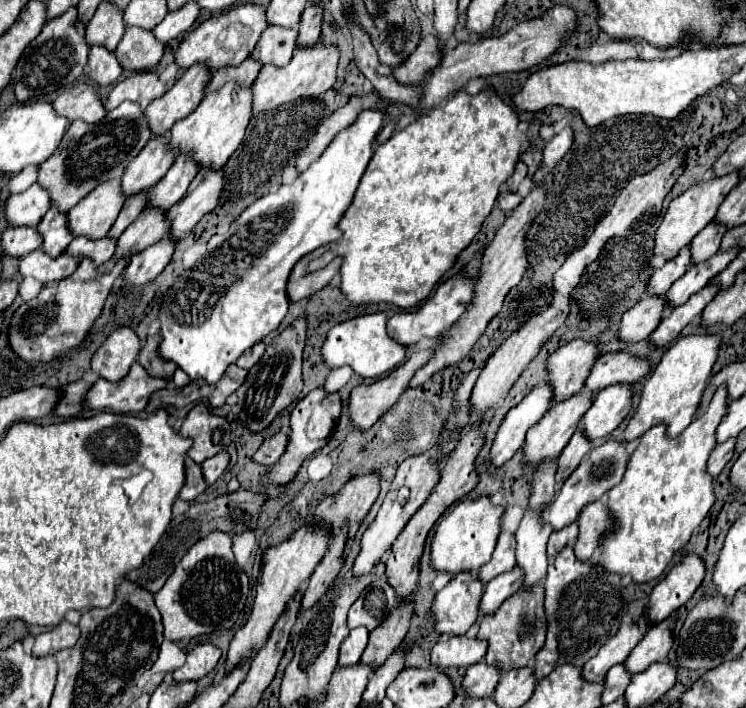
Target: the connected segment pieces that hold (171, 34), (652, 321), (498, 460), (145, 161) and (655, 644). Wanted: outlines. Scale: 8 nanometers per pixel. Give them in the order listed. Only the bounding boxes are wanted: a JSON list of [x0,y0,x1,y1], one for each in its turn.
[[152,2,200,44],[618,296,666,342],[490,384,552,468],[120,136,176,198],[624,616,674,674]]

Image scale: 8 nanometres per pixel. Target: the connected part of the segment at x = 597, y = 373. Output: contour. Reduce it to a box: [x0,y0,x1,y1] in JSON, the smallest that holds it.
[584,352,650,394]

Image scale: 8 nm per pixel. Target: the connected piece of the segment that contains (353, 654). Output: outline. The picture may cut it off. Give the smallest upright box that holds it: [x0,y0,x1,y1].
[338,628,368,666]

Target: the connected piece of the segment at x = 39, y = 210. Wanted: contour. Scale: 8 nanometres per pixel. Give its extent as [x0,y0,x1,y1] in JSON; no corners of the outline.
[4,184,50,228]

